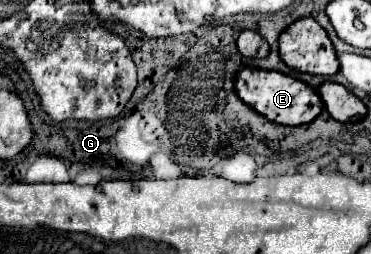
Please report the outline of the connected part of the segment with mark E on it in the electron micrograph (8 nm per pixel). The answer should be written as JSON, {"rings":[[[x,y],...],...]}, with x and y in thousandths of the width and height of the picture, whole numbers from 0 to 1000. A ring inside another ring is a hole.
{"rings":[[[652,268],[647,283],[636,283],[631,354],[658,409],[679,417],[690,441],[701,441],[706,457],[744,488],[809,496],[841,480],[868,441],[868,394],[857,394],[857,362],[841,339],[744,276]]]}

